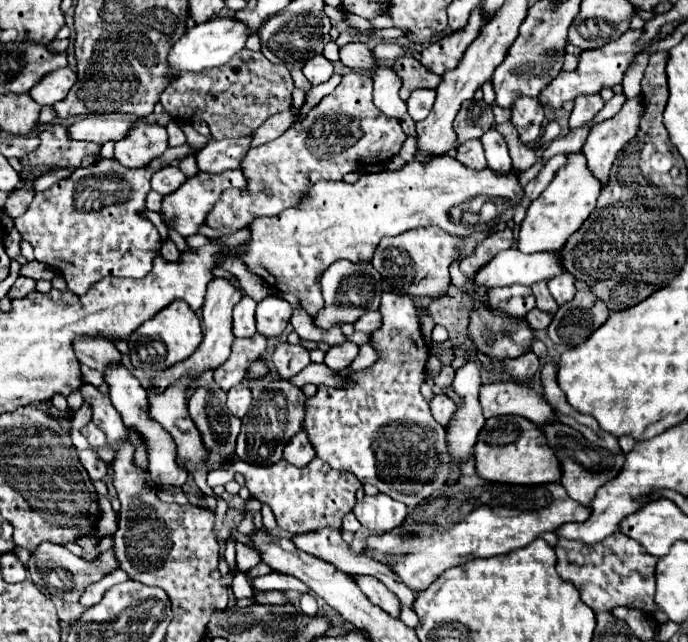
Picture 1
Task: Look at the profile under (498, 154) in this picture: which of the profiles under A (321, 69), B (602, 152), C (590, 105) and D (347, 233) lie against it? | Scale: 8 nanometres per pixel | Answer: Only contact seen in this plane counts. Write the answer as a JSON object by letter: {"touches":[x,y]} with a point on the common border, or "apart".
{"A":"apart","B":"apart","C":"apart","D":{"touches":[497,171]}}

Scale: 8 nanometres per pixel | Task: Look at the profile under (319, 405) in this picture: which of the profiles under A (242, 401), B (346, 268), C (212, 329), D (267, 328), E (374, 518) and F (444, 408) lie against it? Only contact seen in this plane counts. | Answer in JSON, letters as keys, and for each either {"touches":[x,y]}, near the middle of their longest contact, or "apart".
{"A":"apart","B":{"touches":[380,300]},"C":"apart","D":"apart","E":{"touches":[394,498]},"F":{"touches":[433,416]}}

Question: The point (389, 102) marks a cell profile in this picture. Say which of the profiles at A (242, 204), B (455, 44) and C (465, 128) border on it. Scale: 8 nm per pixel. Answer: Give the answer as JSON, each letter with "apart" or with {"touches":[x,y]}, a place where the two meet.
{"A":{"touches":[375,104]},"B":"apart","C":"apart"}

